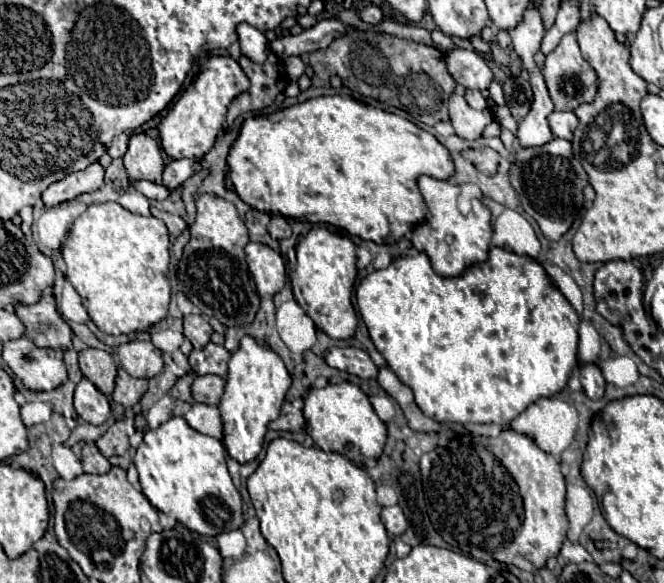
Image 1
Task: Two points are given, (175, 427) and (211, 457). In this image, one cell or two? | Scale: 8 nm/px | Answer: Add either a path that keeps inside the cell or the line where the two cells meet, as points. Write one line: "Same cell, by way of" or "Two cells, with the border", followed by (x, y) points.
Same cell, by way of (199, 454)

